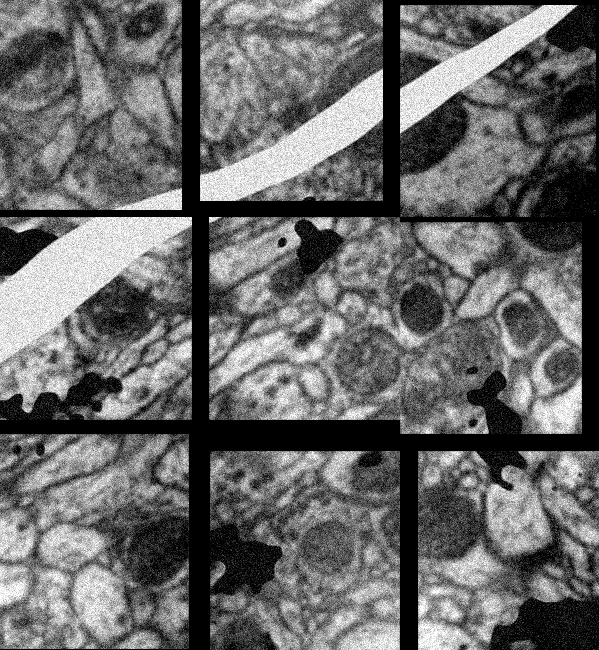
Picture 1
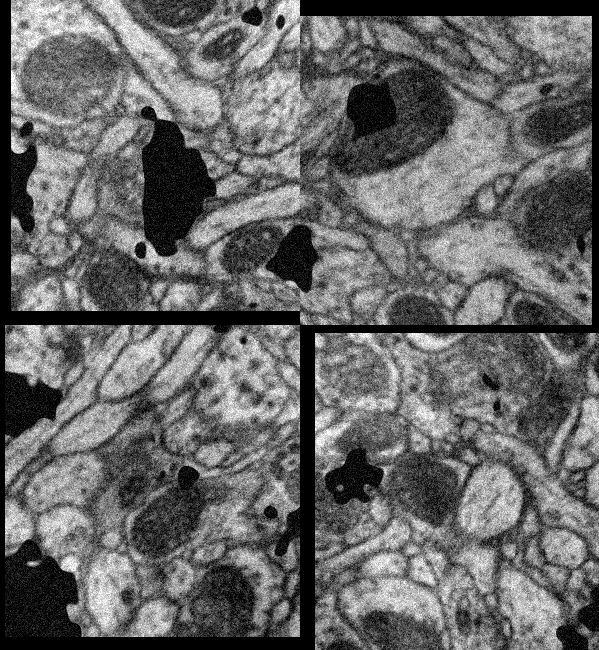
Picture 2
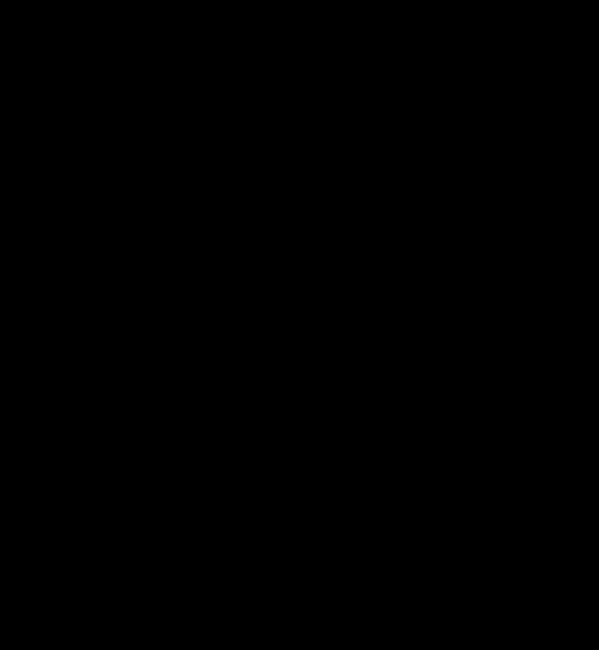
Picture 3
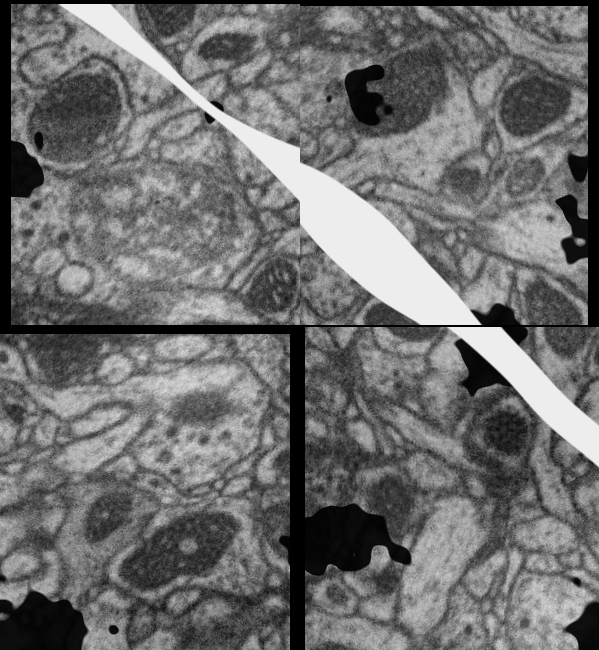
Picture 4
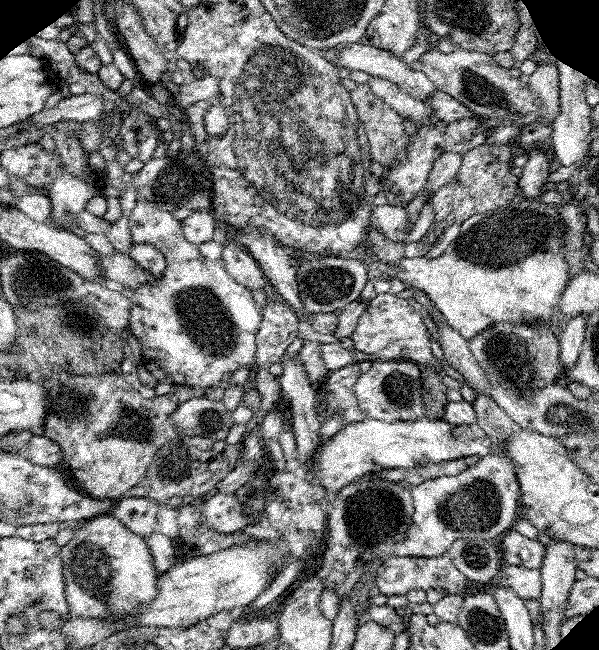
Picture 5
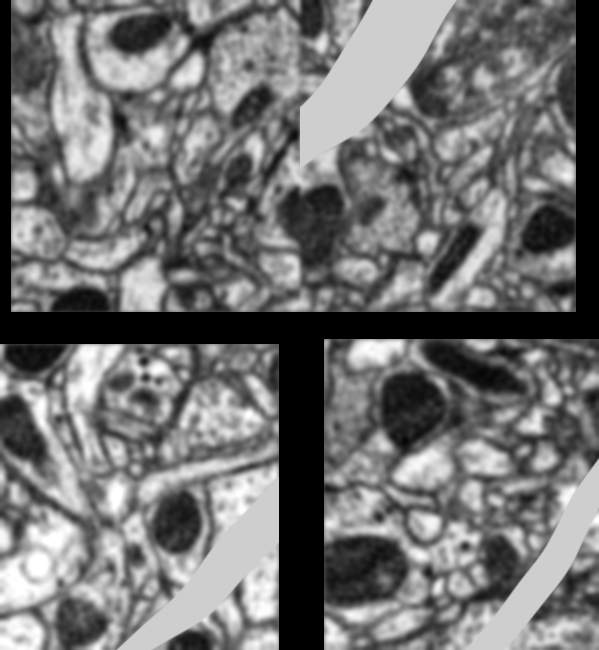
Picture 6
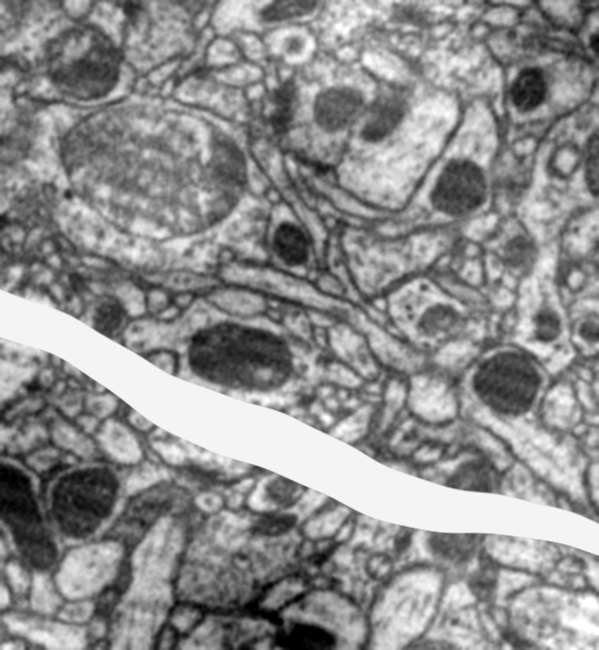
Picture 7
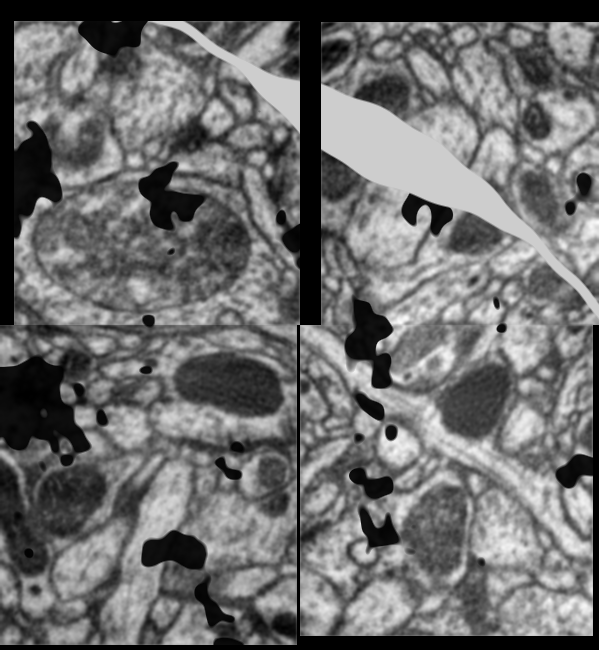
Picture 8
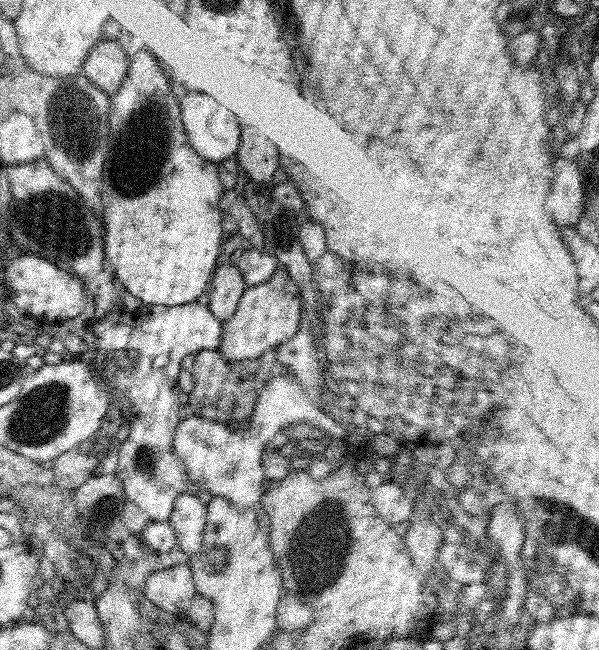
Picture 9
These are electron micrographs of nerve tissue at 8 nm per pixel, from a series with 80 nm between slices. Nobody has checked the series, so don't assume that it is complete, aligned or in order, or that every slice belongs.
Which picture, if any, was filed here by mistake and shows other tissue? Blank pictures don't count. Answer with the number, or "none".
9

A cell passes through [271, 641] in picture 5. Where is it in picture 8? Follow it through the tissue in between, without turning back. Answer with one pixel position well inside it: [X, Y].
[498, 585]

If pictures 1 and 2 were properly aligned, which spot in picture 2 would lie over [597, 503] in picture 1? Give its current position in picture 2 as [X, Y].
[578, 488]

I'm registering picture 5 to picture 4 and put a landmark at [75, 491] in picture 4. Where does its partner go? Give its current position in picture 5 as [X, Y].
[71, 282]

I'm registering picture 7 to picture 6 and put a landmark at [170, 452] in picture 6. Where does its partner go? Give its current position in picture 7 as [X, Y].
[427, 248]

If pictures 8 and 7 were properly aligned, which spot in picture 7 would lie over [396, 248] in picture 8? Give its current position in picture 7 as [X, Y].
[387, 193]

